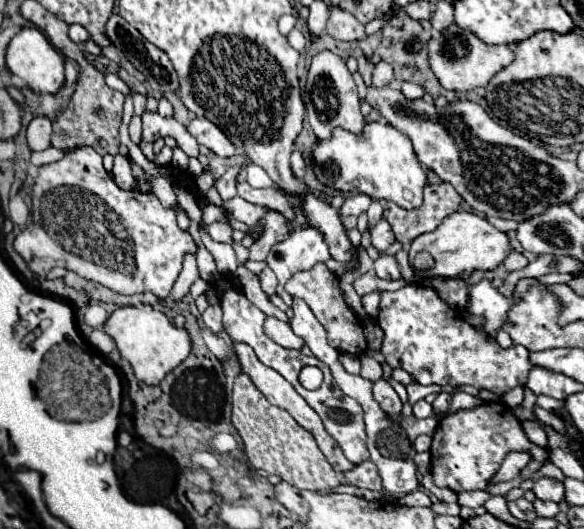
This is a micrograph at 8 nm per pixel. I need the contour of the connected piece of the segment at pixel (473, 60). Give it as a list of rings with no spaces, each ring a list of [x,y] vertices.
[[[455,24],[443,32],[435,32],[433,38],[429,40],[429,64],[445,90],[467,92],[483,88],[497,72],[501,72],[501,68],[509,66],[511,62],[513,62],[511,46],[489,46],[481,42],[473,32],[463,30]]]

